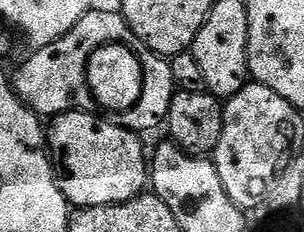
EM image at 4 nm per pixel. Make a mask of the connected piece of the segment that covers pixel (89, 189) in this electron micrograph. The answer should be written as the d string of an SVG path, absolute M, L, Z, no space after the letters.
M62 112L50 121L46 133L55 181L68 205L81 209L124 204L148 187L149 156L143 153L142 139L129 129L113 126L93 112Z

